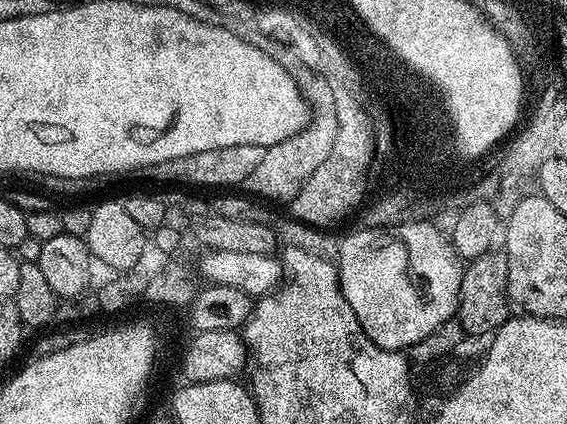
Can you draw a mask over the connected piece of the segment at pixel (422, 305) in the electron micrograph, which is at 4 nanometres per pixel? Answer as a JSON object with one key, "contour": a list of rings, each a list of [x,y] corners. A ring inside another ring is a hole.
{"contour":[[[430,219],[384,228],[363,226],[359,230],[349,233],[339,244],[337,267],[345,302],[349,302],[361,330],[374,344],[388,352],[410,350],[421,338],[433,334],[437,326],[449,322],[458,313],[464,265],[444,229],[442,232]]]}

